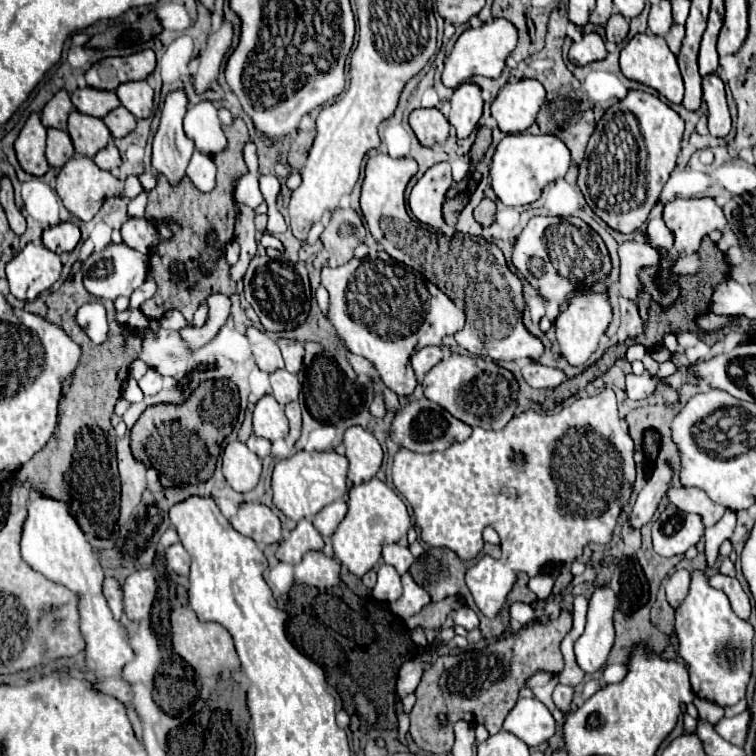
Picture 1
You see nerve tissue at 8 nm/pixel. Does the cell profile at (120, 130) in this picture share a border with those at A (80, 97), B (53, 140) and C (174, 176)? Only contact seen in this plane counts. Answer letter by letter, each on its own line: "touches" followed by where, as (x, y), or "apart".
A: touches (110, 111)
B: apart
C: apart

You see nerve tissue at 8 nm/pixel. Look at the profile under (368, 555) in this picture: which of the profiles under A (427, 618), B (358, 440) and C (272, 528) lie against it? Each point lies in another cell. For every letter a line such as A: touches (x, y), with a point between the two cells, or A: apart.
A: apart
B: touches (363, 482)
C: apart

